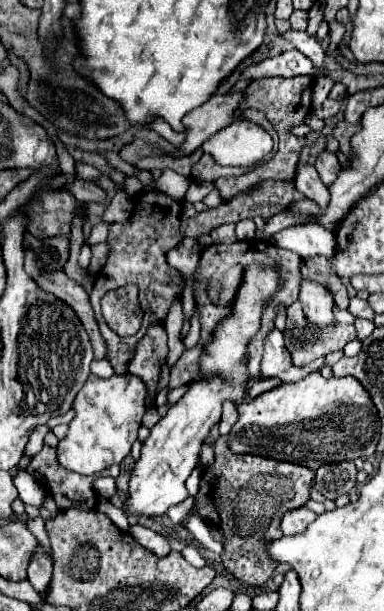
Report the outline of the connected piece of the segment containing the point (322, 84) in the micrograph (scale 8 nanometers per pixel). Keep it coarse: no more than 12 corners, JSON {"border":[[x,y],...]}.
{"border":[[315,79],[313,107],[327,99],[333,79]]}

